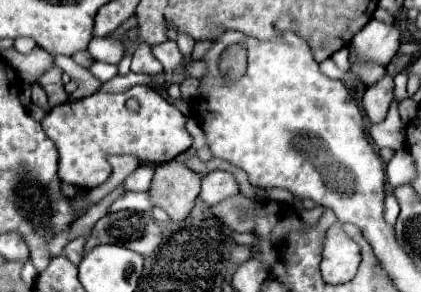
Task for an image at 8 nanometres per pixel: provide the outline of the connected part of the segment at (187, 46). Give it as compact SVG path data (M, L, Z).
M178 34L178 48L180 48L180 52L182 52L182 56L186 58L186 60L190 60L190 56L192 56L192 50L194 50L194 40L192 38L188 38L186 34Z

